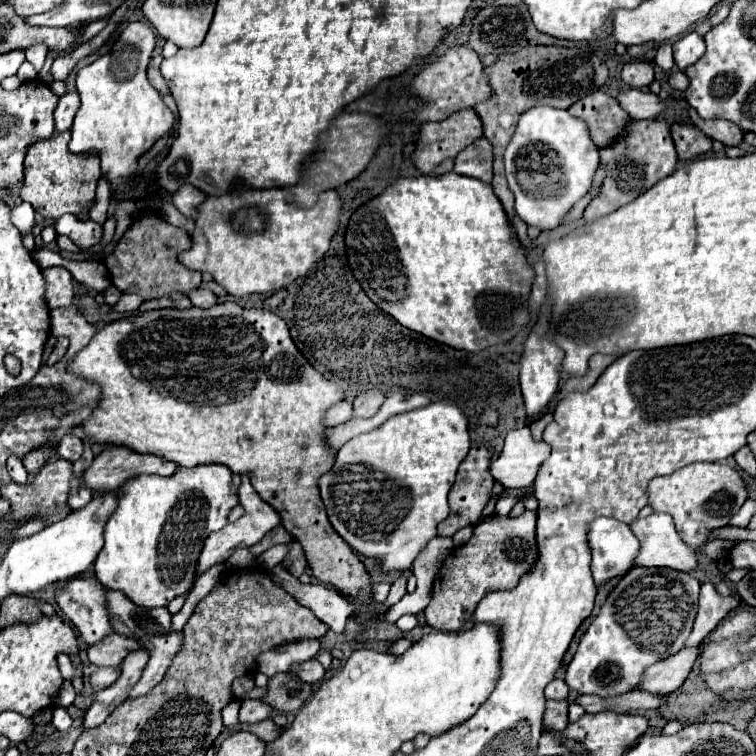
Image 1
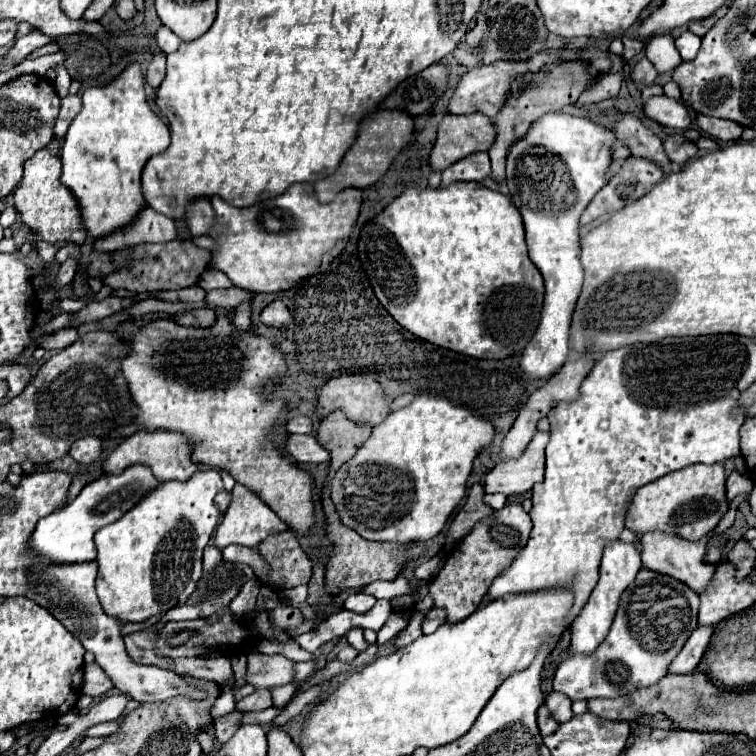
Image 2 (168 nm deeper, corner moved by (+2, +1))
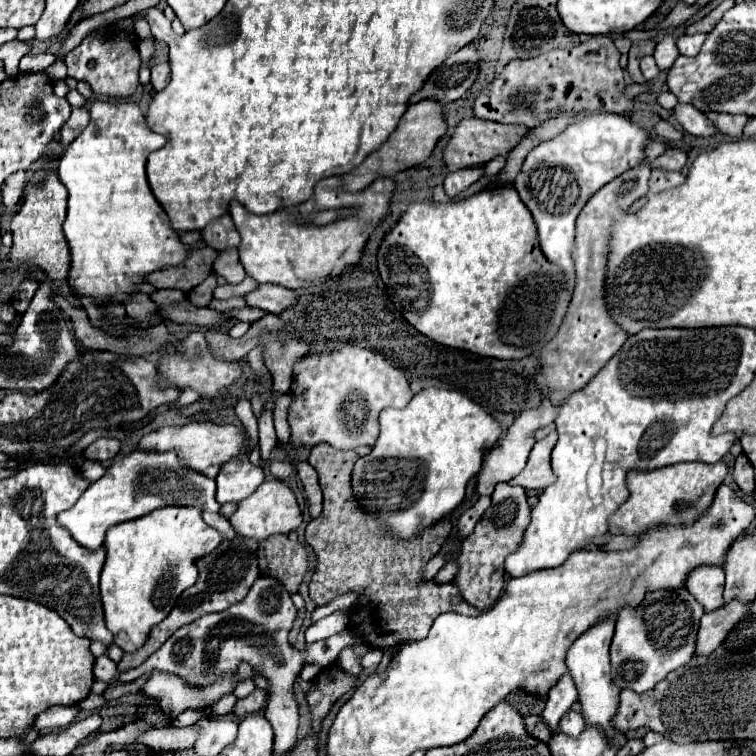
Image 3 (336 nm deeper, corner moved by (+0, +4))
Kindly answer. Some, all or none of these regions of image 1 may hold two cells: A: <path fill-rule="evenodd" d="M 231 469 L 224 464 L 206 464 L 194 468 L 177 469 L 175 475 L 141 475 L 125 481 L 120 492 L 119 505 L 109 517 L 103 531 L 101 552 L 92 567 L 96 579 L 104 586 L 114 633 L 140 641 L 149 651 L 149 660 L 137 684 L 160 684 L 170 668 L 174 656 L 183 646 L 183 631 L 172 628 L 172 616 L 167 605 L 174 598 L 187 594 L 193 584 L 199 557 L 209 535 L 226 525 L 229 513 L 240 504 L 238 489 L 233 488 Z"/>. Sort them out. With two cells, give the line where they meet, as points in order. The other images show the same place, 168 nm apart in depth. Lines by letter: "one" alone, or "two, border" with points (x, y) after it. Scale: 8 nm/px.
A: two, border (104, 589), (118, 590), (138, 606), (150, 608), (166, 607)

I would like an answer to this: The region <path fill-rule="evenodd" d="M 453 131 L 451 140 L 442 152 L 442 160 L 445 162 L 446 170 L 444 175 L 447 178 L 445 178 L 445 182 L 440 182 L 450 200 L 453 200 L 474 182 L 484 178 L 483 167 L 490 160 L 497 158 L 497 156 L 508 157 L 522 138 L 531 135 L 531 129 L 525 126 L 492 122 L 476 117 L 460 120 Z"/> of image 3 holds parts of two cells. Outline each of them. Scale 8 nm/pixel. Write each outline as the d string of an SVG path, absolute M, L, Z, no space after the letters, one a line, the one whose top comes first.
M466 118L458 122L452 133L451 140L442 152L446 172L457 172L465 168L484 167L497 158L508 157L510 152L517 147L524 137L531 135L531 129L521 125L503 124L482 118Z
M483 167L465 168L457 172L445 172L445 182L441 181L440 184L445 189L446 196L453 200L459 193L469 188L471 184L484 178Z

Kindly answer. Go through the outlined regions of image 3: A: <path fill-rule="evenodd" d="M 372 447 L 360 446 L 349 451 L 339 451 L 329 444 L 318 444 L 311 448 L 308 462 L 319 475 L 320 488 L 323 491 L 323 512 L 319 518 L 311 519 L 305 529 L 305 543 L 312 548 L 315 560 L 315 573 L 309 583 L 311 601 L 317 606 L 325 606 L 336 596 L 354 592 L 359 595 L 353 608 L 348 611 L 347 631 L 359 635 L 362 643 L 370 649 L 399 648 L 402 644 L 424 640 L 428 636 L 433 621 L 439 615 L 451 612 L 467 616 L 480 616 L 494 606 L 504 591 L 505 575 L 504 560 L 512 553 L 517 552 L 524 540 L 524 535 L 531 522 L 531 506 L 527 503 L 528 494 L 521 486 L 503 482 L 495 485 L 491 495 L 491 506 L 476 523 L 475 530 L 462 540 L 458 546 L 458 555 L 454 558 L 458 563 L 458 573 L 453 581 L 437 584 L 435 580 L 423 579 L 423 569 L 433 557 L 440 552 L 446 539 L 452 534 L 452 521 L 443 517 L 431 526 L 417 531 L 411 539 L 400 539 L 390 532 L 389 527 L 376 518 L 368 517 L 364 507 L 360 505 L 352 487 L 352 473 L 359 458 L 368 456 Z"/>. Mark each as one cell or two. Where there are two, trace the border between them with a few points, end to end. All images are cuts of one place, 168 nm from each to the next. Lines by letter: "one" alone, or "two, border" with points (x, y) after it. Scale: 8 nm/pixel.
A: two, border (452, 581), (459, 590), (459, 593), (469, 603), (478, 608), (489, 608)

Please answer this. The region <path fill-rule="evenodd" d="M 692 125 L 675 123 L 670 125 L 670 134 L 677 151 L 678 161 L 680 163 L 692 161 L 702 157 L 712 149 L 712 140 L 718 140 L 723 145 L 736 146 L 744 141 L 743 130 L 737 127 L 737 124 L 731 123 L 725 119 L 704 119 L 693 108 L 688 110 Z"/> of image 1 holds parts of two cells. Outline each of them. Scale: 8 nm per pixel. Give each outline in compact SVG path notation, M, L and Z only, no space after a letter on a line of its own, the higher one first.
M693 108L688 110L692 125L699 128L700 132L704 132L712 140L718 140L723 145L736 146L744 141L743 130L737 127L737 124L731 123L725 119L704 119Z
M672 124L670 134L680 163L702 157L712 149L712 139L694 125Z

